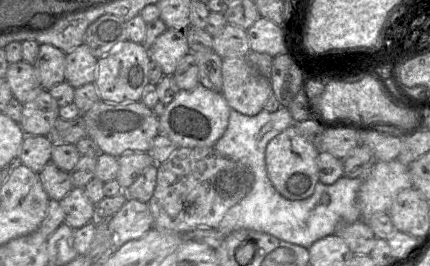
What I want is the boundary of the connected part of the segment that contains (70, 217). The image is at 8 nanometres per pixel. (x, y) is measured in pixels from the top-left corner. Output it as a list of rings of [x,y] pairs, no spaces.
[[[74,187],[60,204],[64,212],[64,223],[73,230],[92,222],[95,204],[87,197],[84,187]]]

